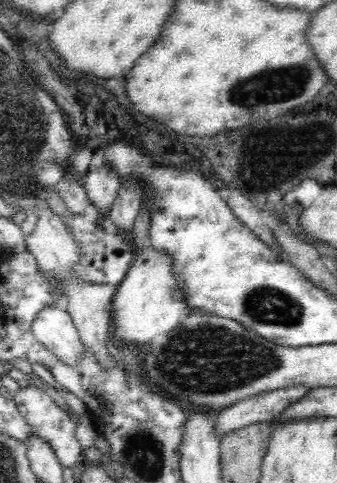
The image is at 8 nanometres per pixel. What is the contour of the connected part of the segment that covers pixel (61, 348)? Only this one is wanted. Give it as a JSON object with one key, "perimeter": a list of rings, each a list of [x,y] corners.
{"perimeter":[[[46,306],[38,312],[31,326],[34,338],[45,345],[62,363],[73,366],[83,347],[78,329],[63,306]]]}

